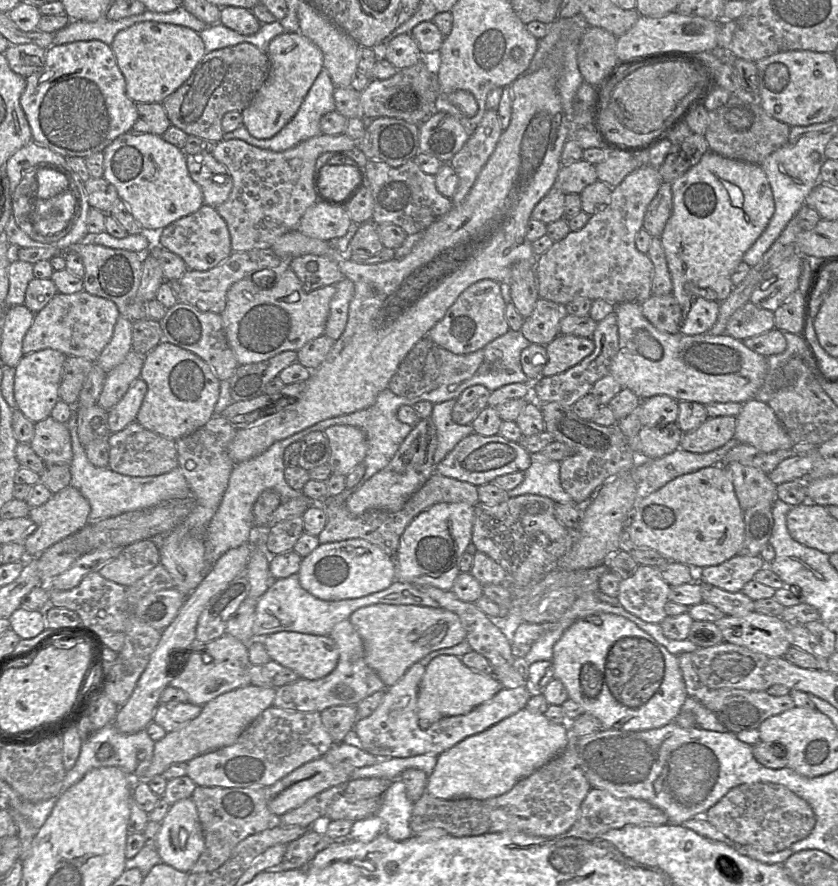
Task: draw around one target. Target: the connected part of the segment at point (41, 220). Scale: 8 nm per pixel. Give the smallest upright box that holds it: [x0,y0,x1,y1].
[32,189,76,235]

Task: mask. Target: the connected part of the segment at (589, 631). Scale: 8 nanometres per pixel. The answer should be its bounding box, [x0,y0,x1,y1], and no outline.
[551,613,688,731]

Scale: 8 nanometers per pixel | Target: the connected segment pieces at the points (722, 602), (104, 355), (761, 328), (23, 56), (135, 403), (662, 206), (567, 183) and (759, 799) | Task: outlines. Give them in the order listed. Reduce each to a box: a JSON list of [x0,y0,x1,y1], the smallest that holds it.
[[702,583,754,616],[95,316,132,373],[726,302,774,341],[3,44,46,78],[108,378,147,433],[643,182,673,238],[555,160,598,194],[705,783,816,853]]

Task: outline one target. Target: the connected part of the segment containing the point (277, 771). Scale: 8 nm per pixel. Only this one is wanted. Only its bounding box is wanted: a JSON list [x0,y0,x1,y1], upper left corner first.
[186,706,334,788]

